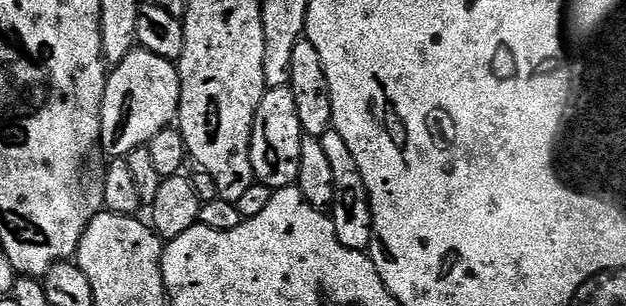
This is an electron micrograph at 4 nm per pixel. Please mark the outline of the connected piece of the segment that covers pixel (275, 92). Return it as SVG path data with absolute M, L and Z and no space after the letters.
M289 86L269 87L257 106L250 141L249 155L255 179L272 190L295 185L299 176L300 144L303 137L296 100Z

